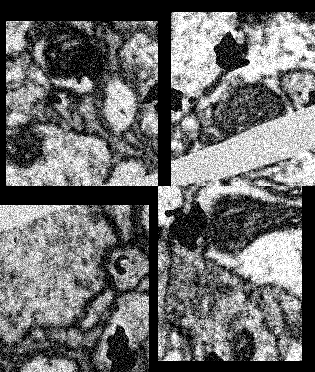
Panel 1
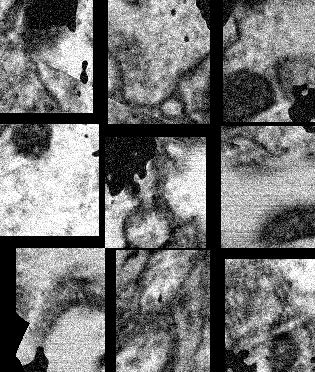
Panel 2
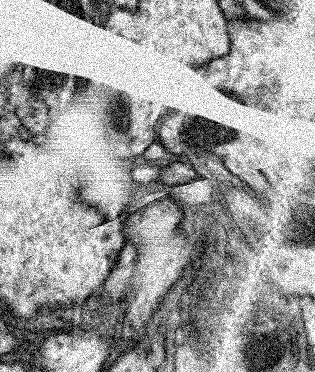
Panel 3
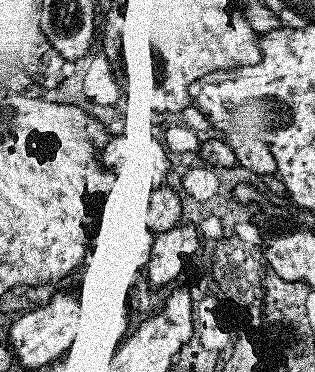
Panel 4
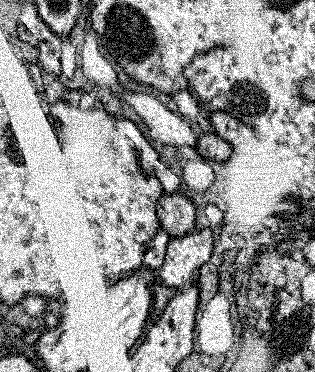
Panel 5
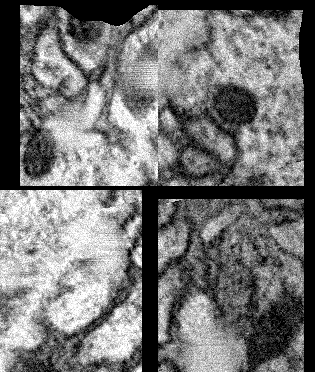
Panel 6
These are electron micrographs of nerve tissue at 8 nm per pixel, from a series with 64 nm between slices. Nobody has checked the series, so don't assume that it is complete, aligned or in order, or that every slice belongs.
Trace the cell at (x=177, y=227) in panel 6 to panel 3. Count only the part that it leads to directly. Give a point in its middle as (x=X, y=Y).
(x=158, y=270)

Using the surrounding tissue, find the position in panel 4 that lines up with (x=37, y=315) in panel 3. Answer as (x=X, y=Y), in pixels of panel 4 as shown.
(x=7, y=296)

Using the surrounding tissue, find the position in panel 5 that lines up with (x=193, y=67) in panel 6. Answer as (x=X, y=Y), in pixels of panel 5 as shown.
(x=217, y=60)

